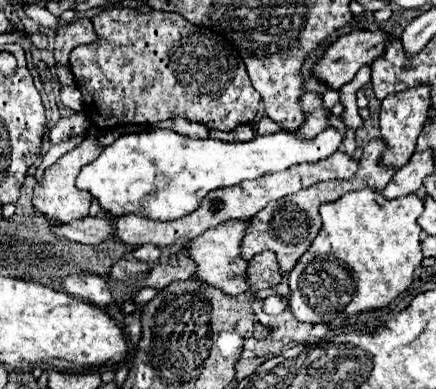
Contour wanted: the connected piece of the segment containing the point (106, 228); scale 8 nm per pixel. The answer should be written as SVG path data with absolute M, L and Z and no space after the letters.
M85 216L79 220L71 220L69 224L47 220L47 228L61 238L69 238L81 244L99 244L113 234L113 224L103 216Z

